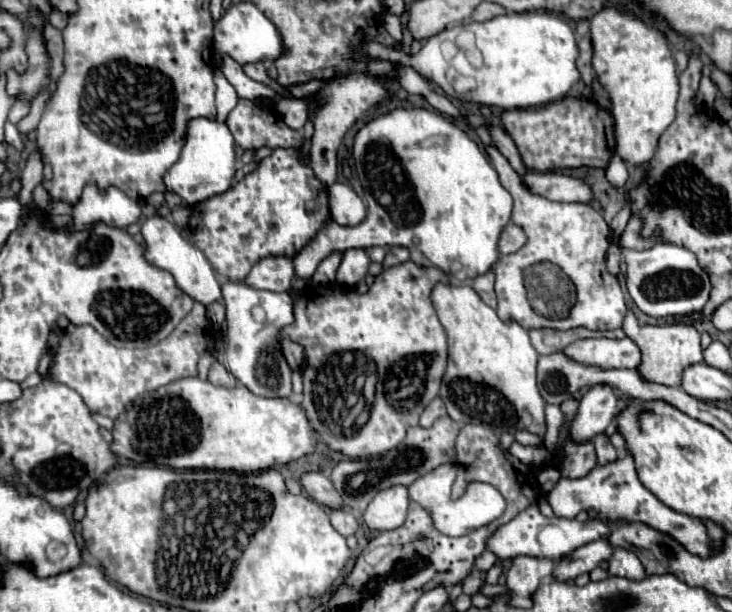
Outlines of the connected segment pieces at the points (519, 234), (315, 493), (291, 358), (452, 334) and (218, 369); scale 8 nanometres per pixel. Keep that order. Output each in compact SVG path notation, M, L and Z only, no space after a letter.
M509 223L509 225L503 229L501 237L499 237L499 253L501 253L501 255L515 253L515 251L519 251L519 249L525 245L525 241L527 241L527 237L525 237L523 229L517 227L517 225L513 225L513 223Z
M315 471L303 473L301 475L301 485L309 493L309 497L313 497L321 505L327 505L327 507L333 507L333 509L343 505L341 495L333 489L333 483L321 473L315 473Z
M281 339L281 345L283 345L283 355L285 355L287 363L291 365L291 369L301 371L301 365L305 361L305 349L291 339Z
M437 283L431 293L439 321L449 337L449 365L441 399L457 423L485 425L495 435L521 429L545 435L545 399L537 389L537 359L527 331L515 321L501 321L471 287Z
M213 361L211 369L209 369L209 381L213 385L221 385L221 387L235 387L237 385L237 379L219 361Z

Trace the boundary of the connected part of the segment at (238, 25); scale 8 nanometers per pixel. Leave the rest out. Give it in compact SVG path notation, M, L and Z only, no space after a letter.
M247 1L231 5L219 17L219 21L215 21L213 47L215 47L217 53L227 53L229 57L233 57L239 65L257 63L257 61L263 61L263 59L273 61L283 53L281 37L279 37L275 25L253 3L247 3Z

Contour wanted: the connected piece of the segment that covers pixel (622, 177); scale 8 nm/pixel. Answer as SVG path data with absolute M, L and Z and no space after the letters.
M613 155L611 157L605 173L607 173L609 183L613 187L617 187L617 189L621 189L627 183L627 167L625 167L625 163L623 163L623 159L619 155Z

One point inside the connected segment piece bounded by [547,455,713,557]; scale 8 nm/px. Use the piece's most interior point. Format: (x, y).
(613, 490)

